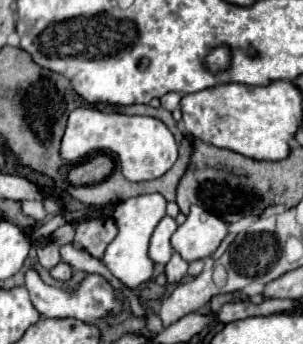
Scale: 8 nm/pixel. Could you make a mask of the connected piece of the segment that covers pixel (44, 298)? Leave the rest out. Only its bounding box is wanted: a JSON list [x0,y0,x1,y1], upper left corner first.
[26,269,124,323]

